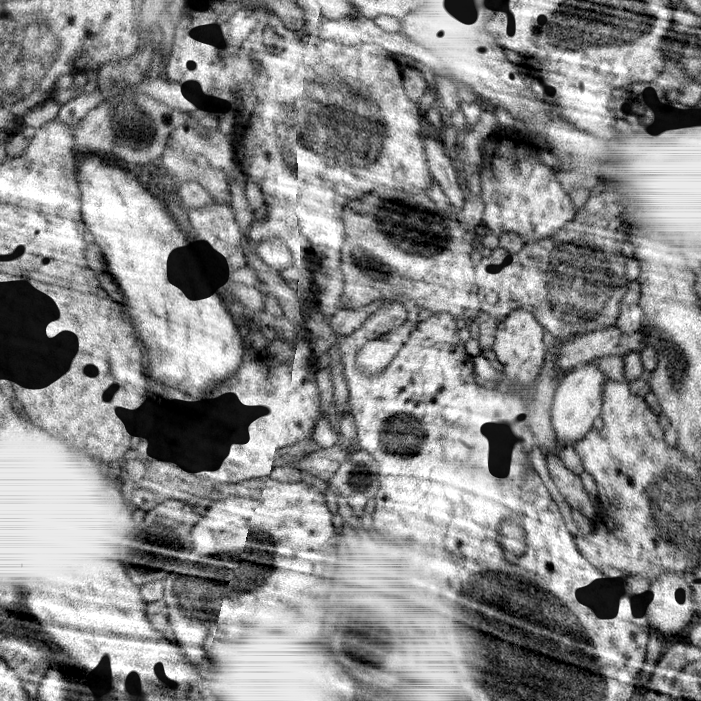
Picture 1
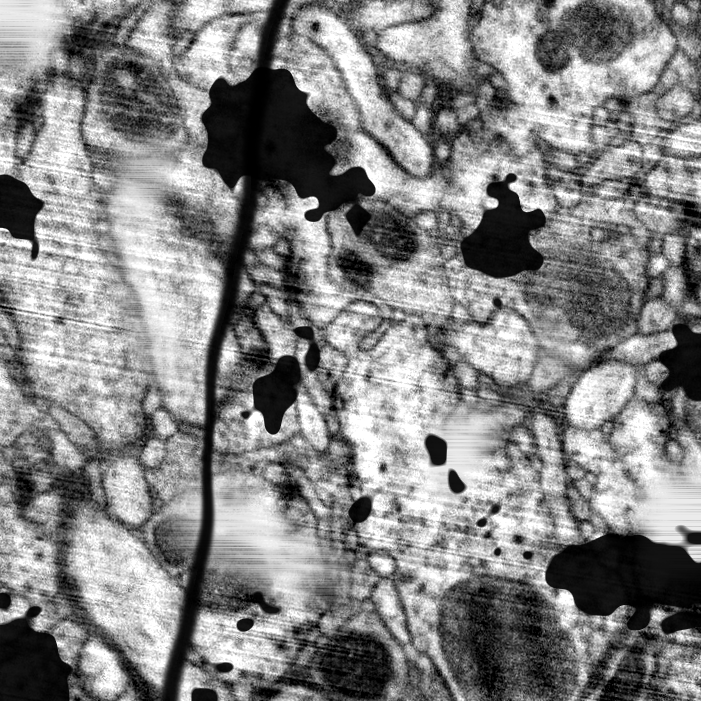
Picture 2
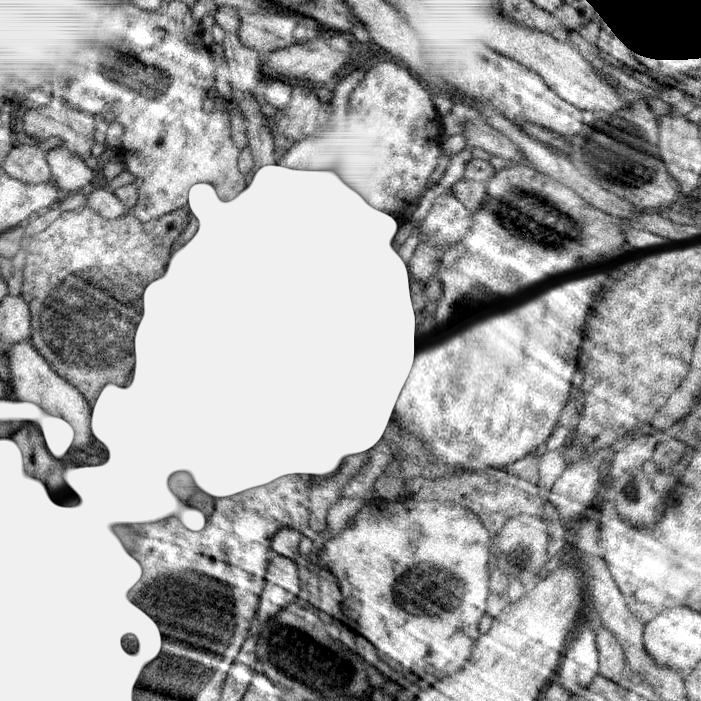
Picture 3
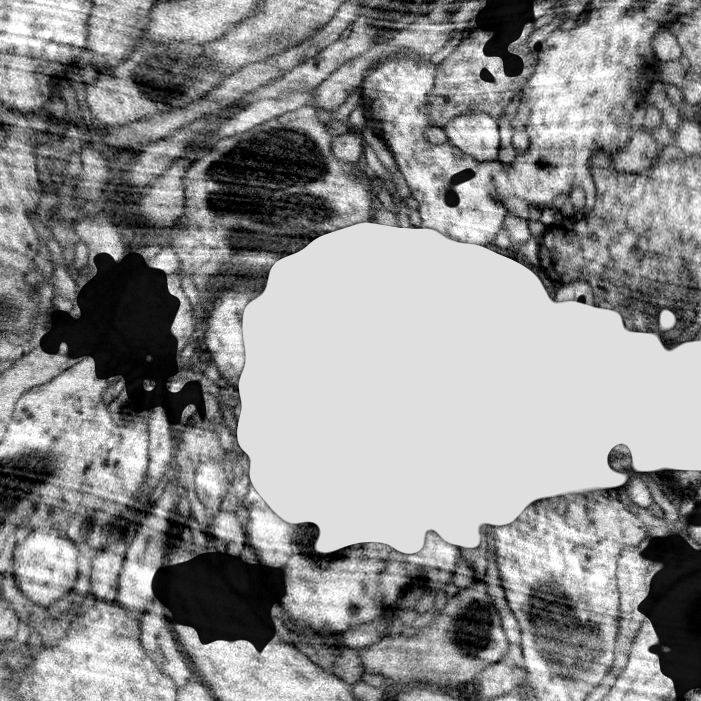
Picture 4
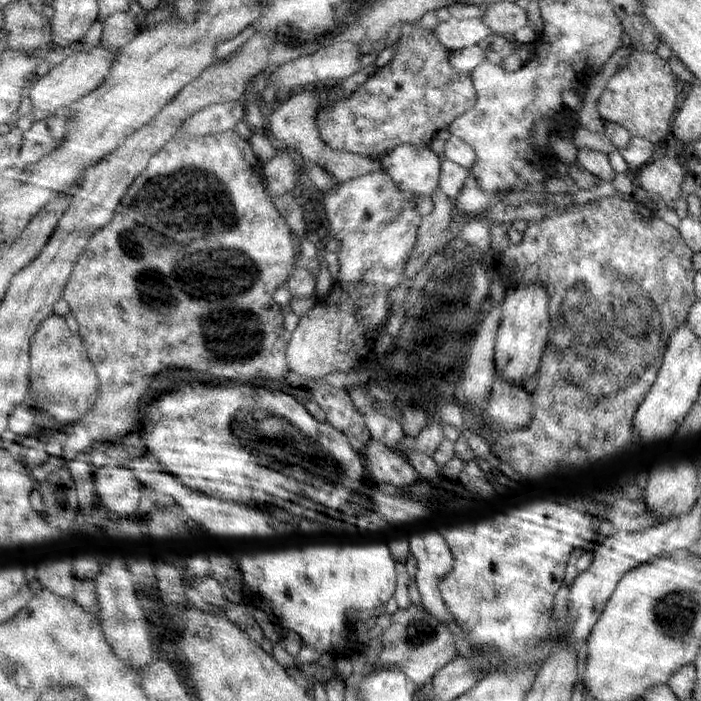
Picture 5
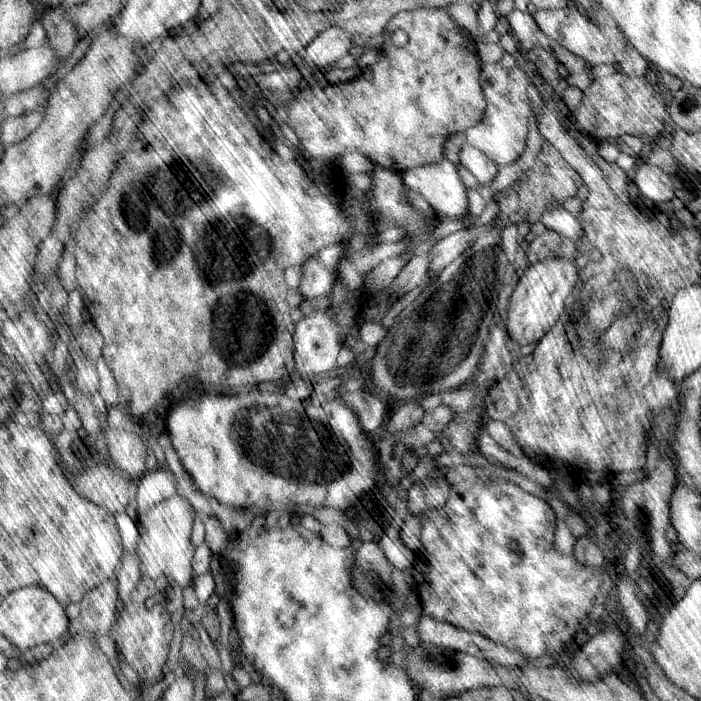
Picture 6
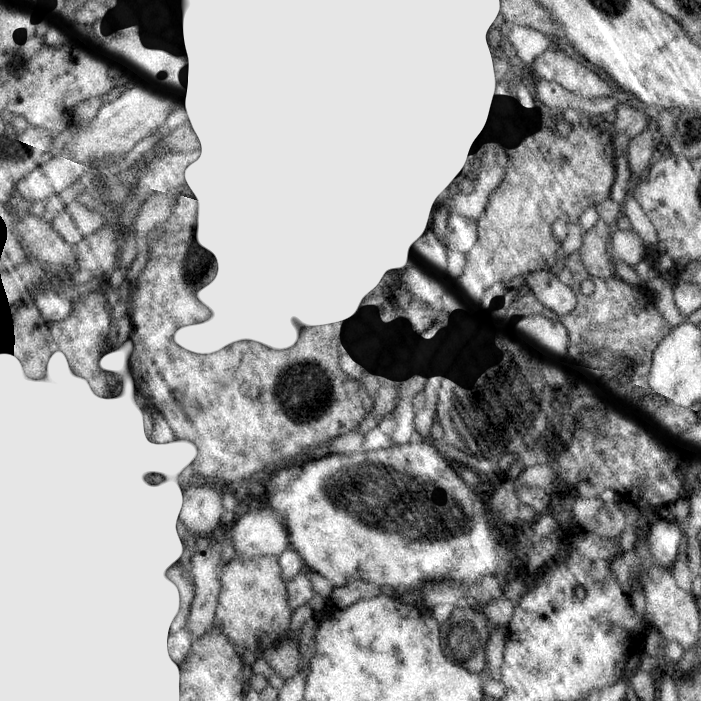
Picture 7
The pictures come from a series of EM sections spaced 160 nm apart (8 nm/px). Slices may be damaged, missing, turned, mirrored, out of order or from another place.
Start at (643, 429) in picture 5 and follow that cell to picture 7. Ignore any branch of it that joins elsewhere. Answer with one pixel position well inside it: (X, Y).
(680, 376)

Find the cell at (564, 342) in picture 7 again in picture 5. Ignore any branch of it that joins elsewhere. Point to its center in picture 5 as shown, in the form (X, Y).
(525, 334)

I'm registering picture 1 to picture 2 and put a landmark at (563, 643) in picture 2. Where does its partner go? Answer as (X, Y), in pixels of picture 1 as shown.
(586, 655)

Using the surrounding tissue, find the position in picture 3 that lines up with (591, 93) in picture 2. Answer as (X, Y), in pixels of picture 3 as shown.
(120, 116)

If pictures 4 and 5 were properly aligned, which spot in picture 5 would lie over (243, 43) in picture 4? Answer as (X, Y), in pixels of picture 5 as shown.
(149, 69)

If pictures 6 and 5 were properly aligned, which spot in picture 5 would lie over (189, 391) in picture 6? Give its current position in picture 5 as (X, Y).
(182, 402)

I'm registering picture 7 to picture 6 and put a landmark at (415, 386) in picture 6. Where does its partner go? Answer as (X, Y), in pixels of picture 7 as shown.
(495, 440)

